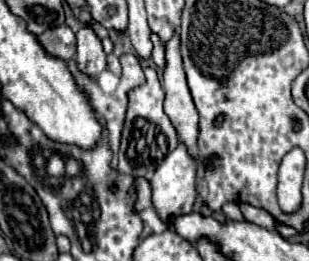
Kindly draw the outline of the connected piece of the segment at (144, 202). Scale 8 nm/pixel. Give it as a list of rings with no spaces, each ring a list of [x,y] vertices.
[[[137,177],[135,179],[135,187],[137,187],[137,203],[135,203],[135,209],[141,213],[143,209],[151,207],[151,187],[149,187],[149,181],[145,177]]]

